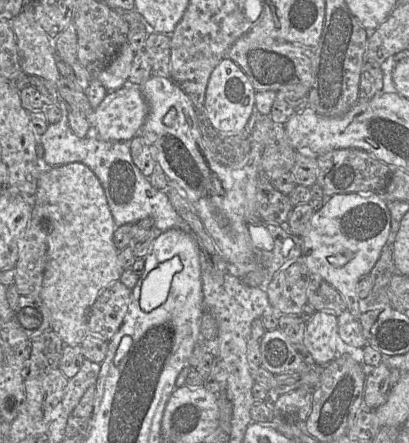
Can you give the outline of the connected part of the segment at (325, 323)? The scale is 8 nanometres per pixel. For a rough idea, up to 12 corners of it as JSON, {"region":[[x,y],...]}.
{"region":[[316,311],[304,343],[312,363],[325,366],[341,352],[338,316]]}

